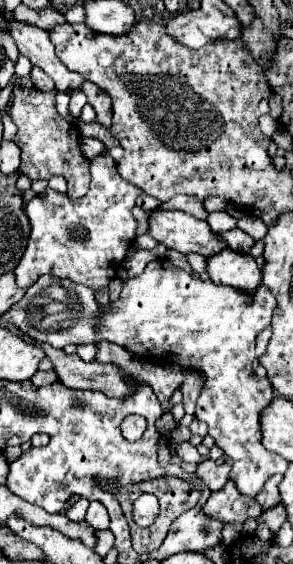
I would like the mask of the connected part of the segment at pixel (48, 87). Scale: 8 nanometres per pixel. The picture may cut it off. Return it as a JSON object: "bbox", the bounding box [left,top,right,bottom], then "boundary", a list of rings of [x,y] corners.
{"bbox":[30,65,55,92],"boundary":[[[35,65],[32,66],[30,77],[34,86],[41,91],[48,92],[55,89],[53,80]]]}

